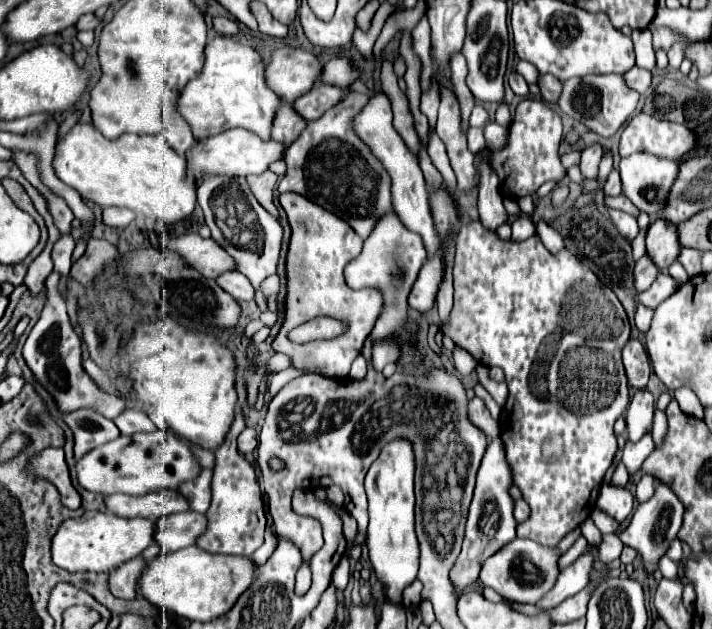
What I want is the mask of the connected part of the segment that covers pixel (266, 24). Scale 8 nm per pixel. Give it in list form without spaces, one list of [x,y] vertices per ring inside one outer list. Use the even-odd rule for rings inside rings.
[[[253,2],[251,4],[251,11],[255,15],[258,22],[258,30],[265,35],[271,37],[287,37],[287,25],[279,23],[277,19],[273,19],[273,15],[269,12],[267,7],[260,2]]]

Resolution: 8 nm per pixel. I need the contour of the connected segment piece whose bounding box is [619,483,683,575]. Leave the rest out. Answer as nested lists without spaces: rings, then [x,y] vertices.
[[[659,483],[657,489],[655,489],[655,495],[647,503],[641,503],[637,507],[635,515],[631,517],[631,523],[619,533],[619,539],[621,539],[623,545],[629,545],[631,549],[637,551],[645,571],[649,575],[653,575],[657,571],[659,559],[667,553],[671,541],[677,535],[677,531],[681,527],[681,519],[683,519],[683,505],[681,505],[681,501],[675,497],[675,493],[665,483]]]

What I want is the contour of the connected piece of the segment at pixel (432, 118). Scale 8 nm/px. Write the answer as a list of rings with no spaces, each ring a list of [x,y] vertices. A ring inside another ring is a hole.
[[[433,79],[429,93],[423,93],[423,97],[421,97],[421,111],[427,115],[429,125],[437,123],[437,107],[439,107],[439,95],[437,95],[437,87],[435,87],[435,79]]]

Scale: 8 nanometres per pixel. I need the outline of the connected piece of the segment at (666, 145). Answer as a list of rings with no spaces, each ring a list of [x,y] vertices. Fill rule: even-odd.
[[[649,114],[635,115],[621,133],[619,155],[643,151],[661,159],[679,159],[695,145],[695,135],[687,127],[661,121]]]

